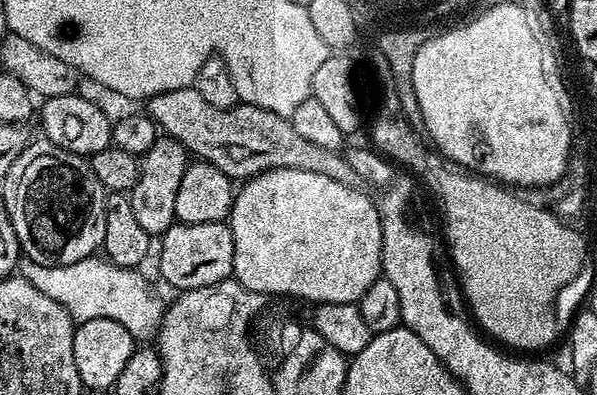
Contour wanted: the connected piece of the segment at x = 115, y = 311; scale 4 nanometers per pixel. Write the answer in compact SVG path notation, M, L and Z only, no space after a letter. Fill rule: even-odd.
M83 257L78 259L78 263L69 265L45 265L42 261L24 259L18 266L18 273L31 285L38 287L42 295L50 295L50 299L62 303L73 322L79 323L91 317L106 317L122 323L134 339L140 339L143 333L155 334L160 320L164 318L166 305L154 294L144 293L144 277L140 271L135 268L124 269L107 259L100 259L97 265L92 263L92 257ZM92 285L96 285L93 297Z

